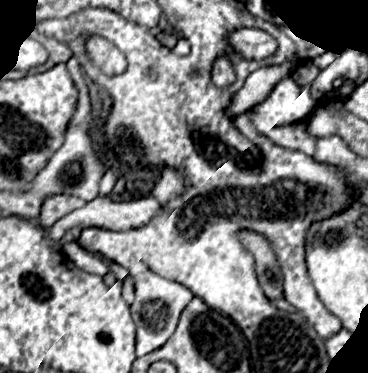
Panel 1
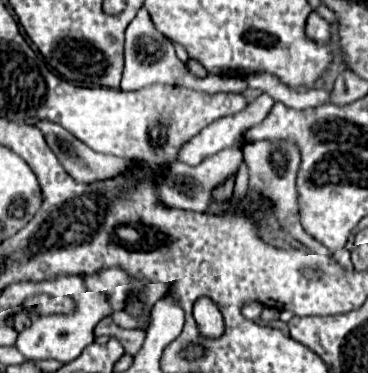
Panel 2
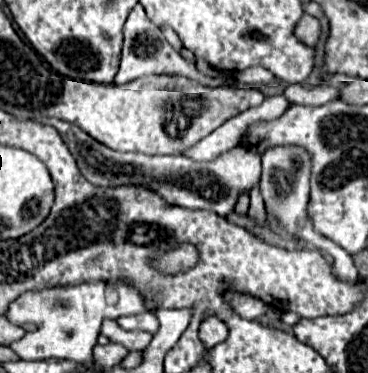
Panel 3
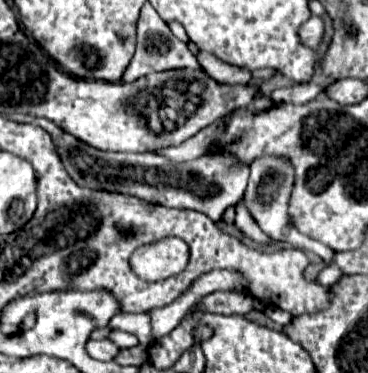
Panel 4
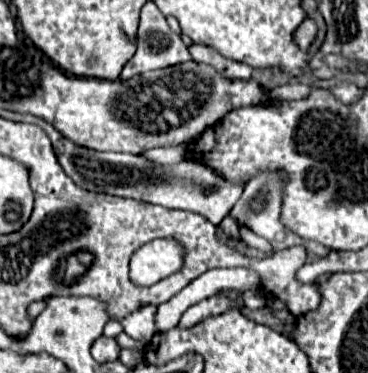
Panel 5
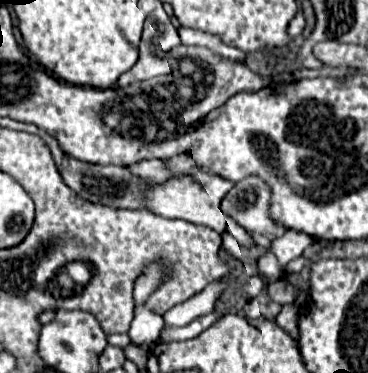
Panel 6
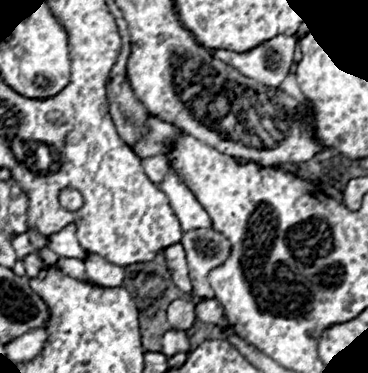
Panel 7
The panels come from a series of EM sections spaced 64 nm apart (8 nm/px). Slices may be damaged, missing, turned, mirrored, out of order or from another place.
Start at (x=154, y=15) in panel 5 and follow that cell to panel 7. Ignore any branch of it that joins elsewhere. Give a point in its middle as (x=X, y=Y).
(x=269, y=63)

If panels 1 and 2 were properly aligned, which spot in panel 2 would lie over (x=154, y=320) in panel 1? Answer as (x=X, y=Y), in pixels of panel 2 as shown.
(x=144, y=49)

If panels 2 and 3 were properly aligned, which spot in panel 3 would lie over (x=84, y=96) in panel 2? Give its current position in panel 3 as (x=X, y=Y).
(x=102, y=95)

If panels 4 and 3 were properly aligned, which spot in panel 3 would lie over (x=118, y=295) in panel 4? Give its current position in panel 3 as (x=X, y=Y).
(x=129, y=296)

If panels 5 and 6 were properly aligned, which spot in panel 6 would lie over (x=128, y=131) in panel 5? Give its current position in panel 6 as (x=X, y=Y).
(x=131, y=141)

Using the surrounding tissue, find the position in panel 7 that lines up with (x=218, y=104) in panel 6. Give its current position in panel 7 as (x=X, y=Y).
(x=262, y=163)

